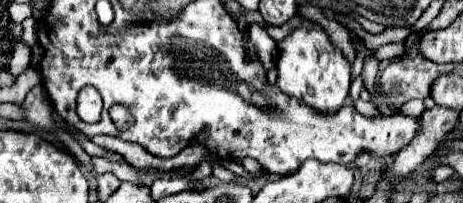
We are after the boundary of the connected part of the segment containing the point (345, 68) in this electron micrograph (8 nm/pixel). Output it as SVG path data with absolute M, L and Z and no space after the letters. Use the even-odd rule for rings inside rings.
M302 21L290 35L278 43L276 57L278 81L276 85L288 93L288 97L302 99L310 107L322 113L336 111L350 93L350 63L344 53L330 43L328 35L318 23Z

